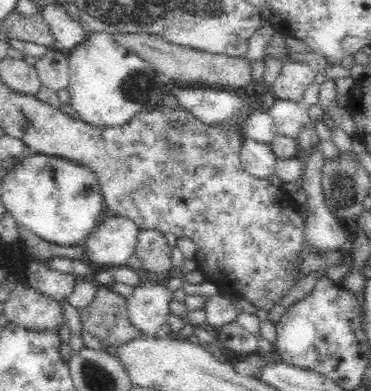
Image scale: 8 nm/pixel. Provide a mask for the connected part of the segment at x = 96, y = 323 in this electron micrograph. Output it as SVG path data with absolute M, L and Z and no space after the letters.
M100 285L94 299L79 309L84 330L107 346L117 346L137 337L147 337L128 313L128 300L110 286Z

